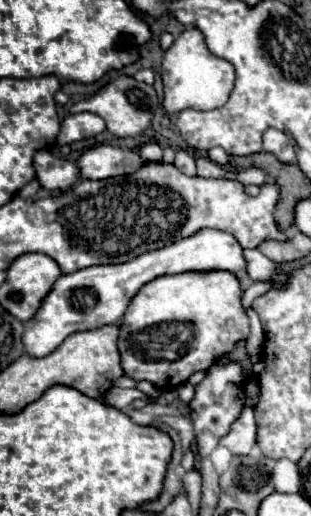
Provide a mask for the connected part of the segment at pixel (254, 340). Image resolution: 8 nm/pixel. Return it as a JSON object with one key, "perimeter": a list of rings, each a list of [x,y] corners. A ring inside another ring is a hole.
{"perimeter":[[[249,308],[247,311],[250,319],[250,335],[246,339],[246,349],[250,356],[258,355],[264,348],[263,328],[256,311]]]}

